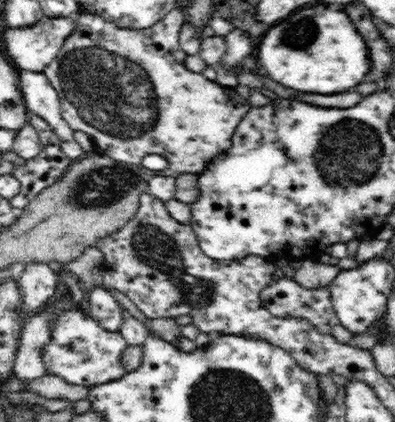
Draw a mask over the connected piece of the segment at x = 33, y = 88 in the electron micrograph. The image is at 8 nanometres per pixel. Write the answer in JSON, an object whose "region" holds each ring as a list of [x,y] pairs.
{"region":[[[22,70],[20,74],[19,88],[24,93],[24,101],[27,110],[35,114],[38,118],[51,128],[57,136],[62,152],[70,159],[82,158],[85,154],[80,149],[80,145],[74,141],[73,130],[61,115],[59,98],[55,88],[48,82],[46,75],[42,72],[28,72]]]}

